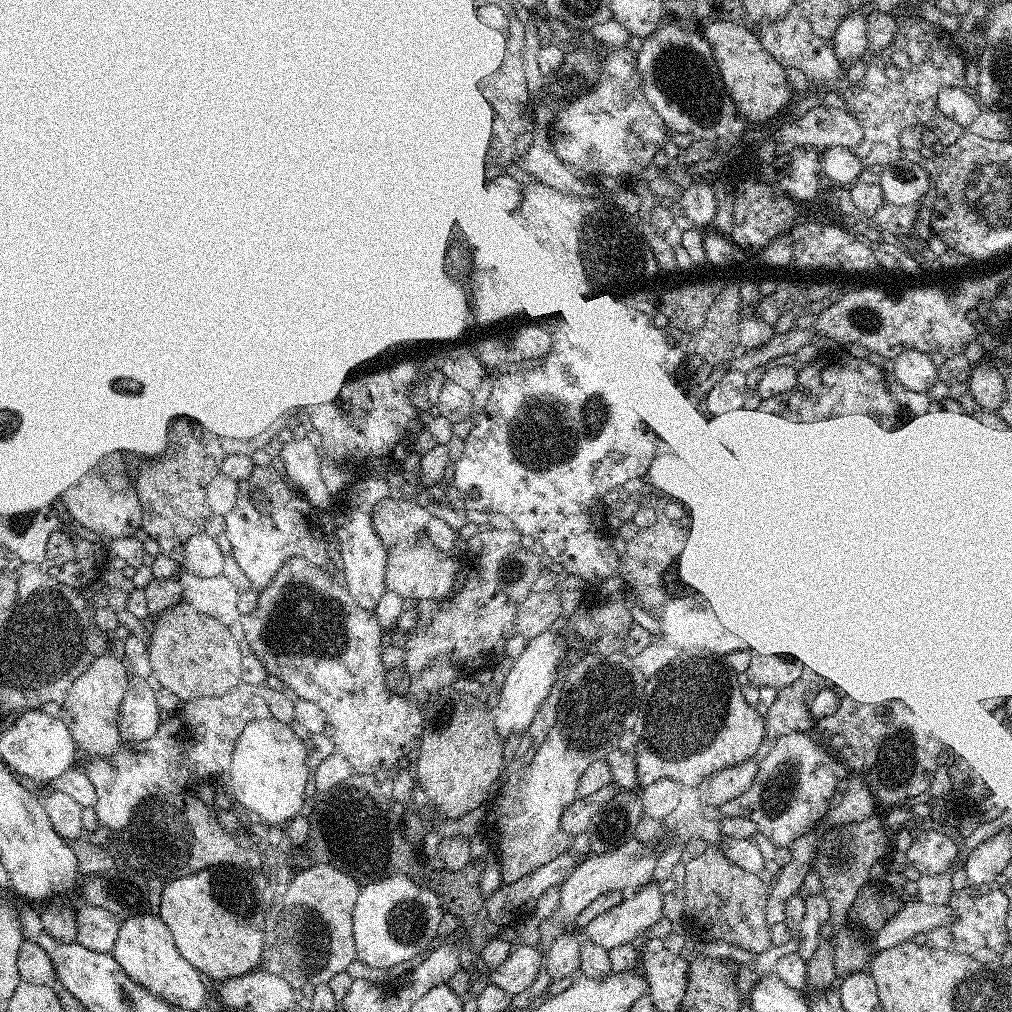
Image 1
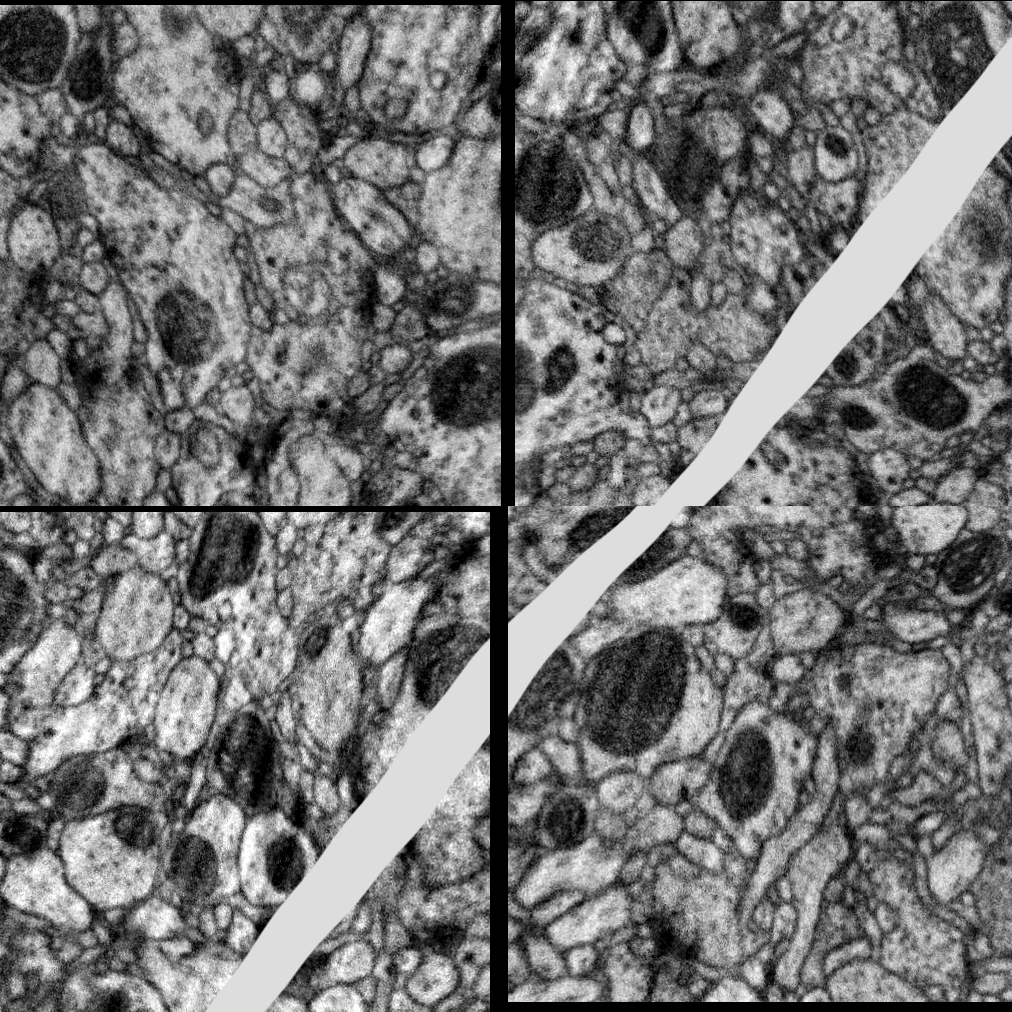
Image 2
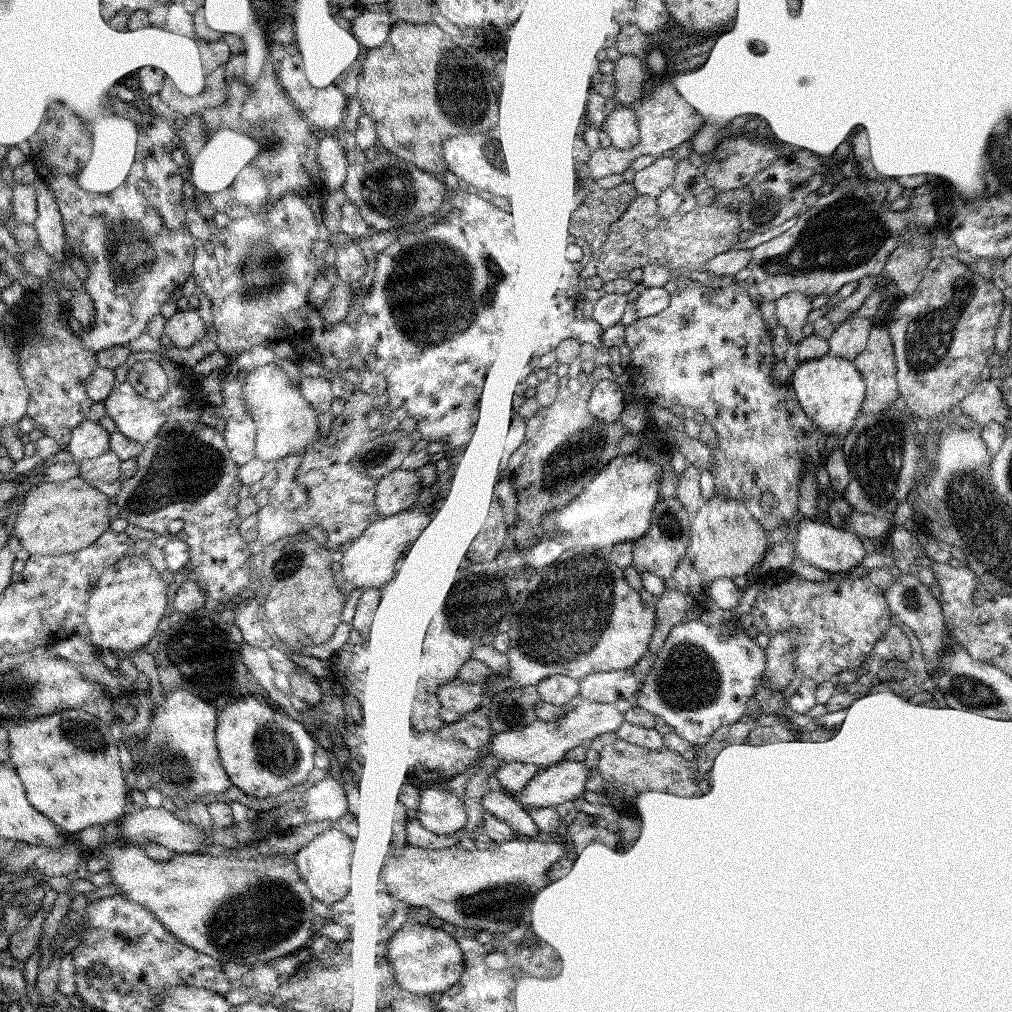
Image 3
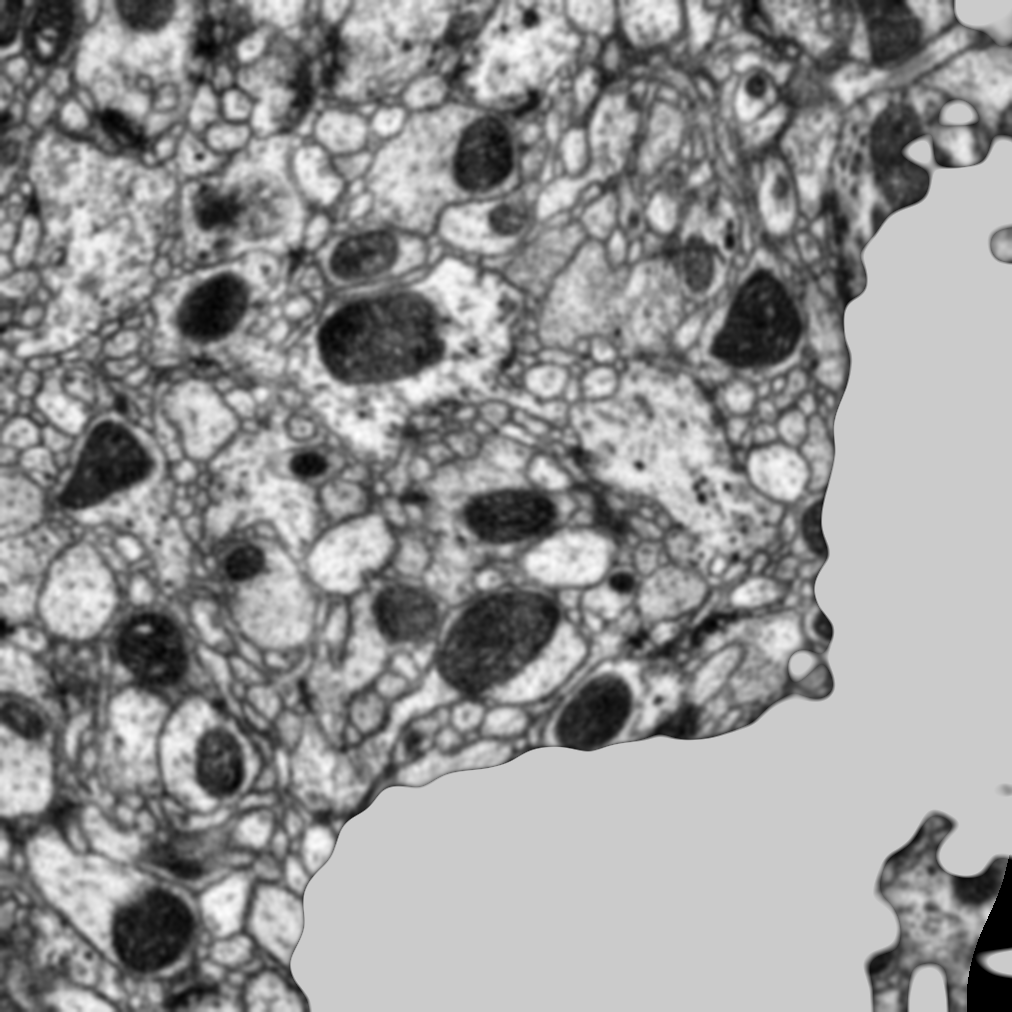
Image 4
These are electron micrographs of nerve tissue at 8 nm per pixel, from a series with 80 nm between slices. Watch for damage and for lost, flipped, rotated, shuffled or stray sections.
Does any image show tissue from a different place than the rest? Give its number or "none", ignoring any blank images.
none

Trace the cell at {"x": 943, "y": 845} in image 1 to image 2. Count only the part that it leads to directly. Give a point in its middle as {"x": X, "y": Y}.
{"x": 923, "y": 949}

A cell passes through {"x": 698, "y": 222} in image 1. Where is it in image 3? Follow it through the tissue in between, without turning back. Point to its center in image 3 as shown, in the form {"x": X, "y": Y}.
{"x": 631, "y": 74}

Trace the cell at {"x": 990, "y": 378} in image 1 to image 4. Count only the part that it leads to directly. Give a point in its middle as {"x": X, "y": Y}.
{"x": 792, "y": 426}

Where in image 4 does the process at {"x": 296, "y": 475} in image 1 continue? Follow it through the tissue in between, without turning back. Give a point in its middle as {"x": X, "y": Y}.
{"x": 124, "y": 344}

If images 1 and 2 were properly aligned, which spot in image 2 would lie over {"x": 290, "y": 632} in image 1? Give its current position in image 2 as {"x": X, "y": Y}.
{"x": 213, "y": 568}

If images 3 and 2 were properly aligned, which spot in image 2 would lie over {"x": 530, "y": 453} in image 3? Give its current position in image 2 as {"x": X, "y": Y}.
{"x": 553, "y": 517}

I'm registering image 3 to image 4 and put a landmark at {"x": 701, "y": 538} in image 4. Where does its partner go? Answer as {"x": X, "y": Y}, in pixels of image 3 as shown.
{"x": 744, "y": 462}

